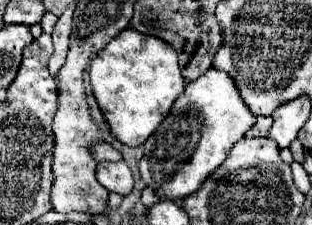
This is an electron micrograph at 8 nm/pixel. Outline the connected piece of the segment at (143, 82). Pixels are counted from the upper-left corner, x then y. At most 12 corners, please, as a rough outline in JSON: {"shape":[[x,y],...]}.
{"shape":[[123,29],[89,77],[111,133],[147,141],[185,89],[171,43]]}

